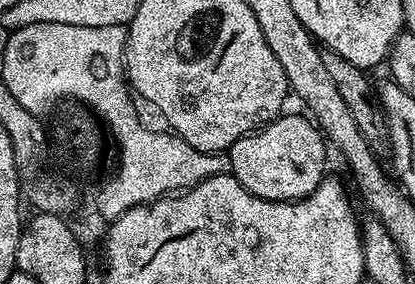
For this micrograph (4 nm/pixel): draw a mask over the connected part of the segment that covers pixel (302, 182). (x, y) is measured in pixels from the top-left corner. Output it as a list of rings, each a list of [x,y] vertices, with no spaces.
[[[281,114],[271,124],[242,137],[238,142],[234,142],[226,153],[231,175],[235,176],[236,181],[246,190],[250,190],[250,194],[261,196],[264,200],[301,200],[326,179],[324,163],[328,160],[328,152],[324,149],[326,141],[323,132],[307,115],[288,115]]]

